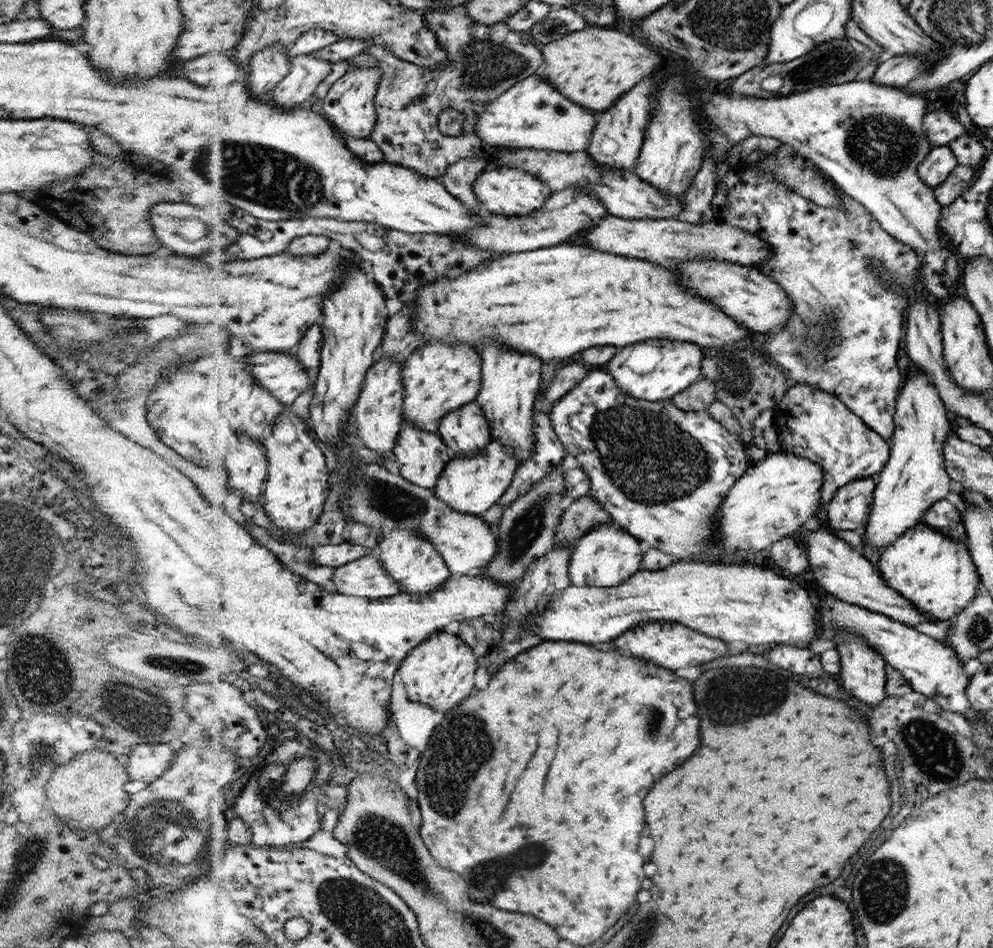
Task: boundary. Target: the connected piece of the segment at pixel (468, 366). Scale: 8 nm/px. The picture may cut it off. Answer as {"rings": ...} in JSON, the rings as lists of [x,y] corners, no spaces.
{"rings":[[[440,340],[428,342],[403,364],[406,420],[415,423],[419,430],[440,433],[444,418],[475,400],[482,386],[483,360],[480,352],[464,343],[458,346],[446,344]]]}

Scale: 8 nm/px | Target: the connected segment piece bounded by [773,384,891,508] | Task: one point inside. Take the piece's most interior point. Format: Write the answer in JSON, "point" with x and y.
{"point":[813,423]}

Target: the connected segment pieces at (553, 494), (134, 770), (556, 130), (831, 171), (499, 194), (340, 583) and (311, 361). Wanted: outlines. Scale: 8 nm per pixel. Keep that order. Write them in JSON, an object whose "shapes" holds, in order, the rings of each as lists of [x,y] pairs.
{"shapes":[[[[563,464],[554,468],[542,482],[538,482],[525,496],[520,496],[512,505],[503,510],[501,521],[497,526],[500,550],[495,560],[484,568],[481,576],[496,578],[496,582],[504,582],[506,586],[522,578],[536,560],[550,552],[555,544],[560,517],[566,510],[560,508],[560,500],[564,493]]],[[[140,743],[132,745],[126,763],[130,780],[154,782],[174,761],[176,745]]],[[[538,76],[516,83],[508,92],[488,102],[487,108],[476,119],[476,134],[490,146],[510,149],[533,148],[559,152],[586,151],[595,134],[594,112],[580,108],[560,96],[550,84]]],[[[852,80],[841,85],[814,87],[774,98],[714,93],[702,104],[700,114],[704,114],[704,122],[708,122],[708,126],[720,130],[728,138],[731,147],[750,136],[768,136],[777,138],[782,145],[790,146],[791,150],[798,150],[798,154],[819,167],[846,194],[867,207],[888,234],[895,235],[919,251],[923,259],[920,273],[925,288],[938,298],[950,300],[956,295],[964,295],[965,288],[960,282],[956,254],[952,248],[948,250],[938,236],[940,202],[935,190],[919,175],[920,164],[926,161],[933,148],[924,130],[924,120],[930,113],[927,108],[928,104],[934,103],[934,97],[937,96],[932,92],[914,94],[900,86],[882,86],[871,80]]],[[[497,167],[490,171],[484,169],[484,172],[476,177],[475,192],[487,211],[517,217],[540,212],[544,204],[547,204],[548,197],[552,196],[552,188],[548,186],[548,182],[536,178],[536,174],[508,167]]],[[[376,555],[364,556],[338,567],[332,580],[340,594],[377,600],[402,593],[402,584],[392,578],[384,562]]],[[[322,322],[315,324],[308,331],[304,340],[295,348],[294,354],[304,364],[307,372],[317,377],[323,366],[323,351],[326,344]]]]}

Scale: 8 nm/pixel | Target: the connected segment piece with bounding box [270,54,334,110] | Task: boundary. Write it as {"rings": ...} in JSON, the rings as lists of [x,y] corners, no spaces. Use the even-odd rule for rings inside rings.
{"rings":[[[313,54],[292,58],[292,72],[278,83],[271,100],[279,108],[293,109],[317,96],[320,85],[334,71],[334,63]]]}

